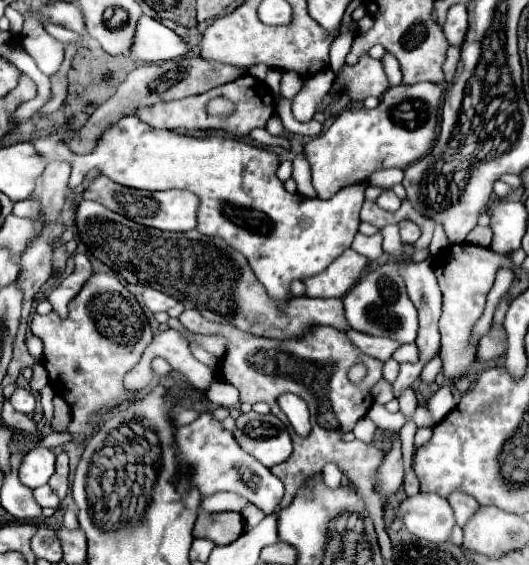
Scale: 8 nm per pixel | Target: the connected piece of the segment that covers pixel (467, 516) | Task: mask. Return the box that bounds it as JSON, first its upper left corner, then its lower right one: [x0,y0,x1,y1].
[447,492,481,528]

